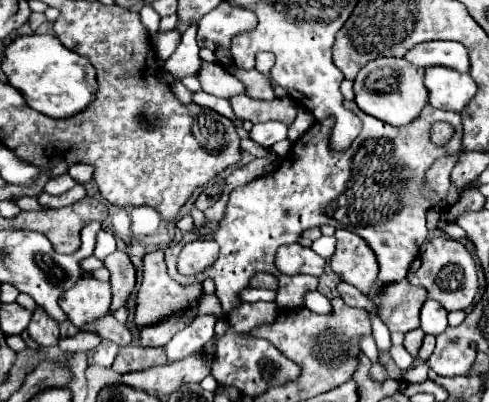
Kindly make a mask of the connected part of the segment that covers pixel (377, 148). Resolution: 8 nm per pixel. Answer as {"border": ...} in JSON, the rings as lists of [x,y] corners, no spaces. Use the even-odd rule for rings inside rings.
{"border":[[[346,101],[346,109],[350,109],[352,113],[356,113],[362,123],[364,129],[358,135],[356,143],[352,143],[352,147],[342,153],[342,155],[330,155],[330,149],[326,149],[328,145],[328,137],[330,131],[334,127],[334,117],[326,117],[322,121],[316,121],[290,149],[290,155],[286,155],[280,165],[276,167],[276,171],[272,175],[262,175],[242,187],[236,187],[230,193],[224,217],[220,219],[218,229],[212,233],[213,240],[220,245],[220,257],[218,261],[214,261],[210,267],[206,267],[202,273],[198,275],[180,275],[176,271],[176,259],[178,253],[181,252],[184,245],[190,241],[199,238],[199,234],[194,232],[186,233],[180,241],[176,241],[174,245],[170,245],[166,249],[166,265],[168,265],[168,275],[172,279],[176,279],[182,285],[190,285],[194,281],[204,281],[206,277],[214,279],[216,285],[220,285],[220,301],[222,307],[226,309],[226,315],[236,309],[242,301],[240,301],[240,291],[244,291],[250,283],[250,279],[256,273],[272,273],[278,283],[278,299],[284,299],[284,307],[302,307],[302,297],[306,291],[316,289],[318,285],[318,277],[312,275],[284,275],[274,267],[274,253],[278,249],[278,245],[288,245],[288,243],[296,243],[300,239],[300,233],[312,227],[320,227],[324,223],[336,227],[336,229],[346,229],[352,233],[358,233],[364,241],[368,241],[368,245],[374,249],[378,263],[380,263],[380,273],[378,273],[378,287],[390,283],[390,281],[400,281],[408,275],[408,267],[410,261],[416,257],[422,241],[428,235],[426,229],[426,211],[430,209],[430,203],[426,203],[426,197],[422,197],[422,193],[418,193],[418,189],[422,187],[422,177],[424,171],[442,155],[450,155],[456,153],[460,149],[460,139],[462,139],[462,121],[460,121],[460,113],[454,111],[442,111],[442,109],[434,109],[430,105],[426,105],[422,109],[422,113],[408,125],[404,127],[392,127],[380,119],[374,119],[366,113],[362,113],[354,101]],[[438,121],[446,121],[454,127],[454,135],[446,145],[434,145],[430,141],[430,129],[434,123]]]}

